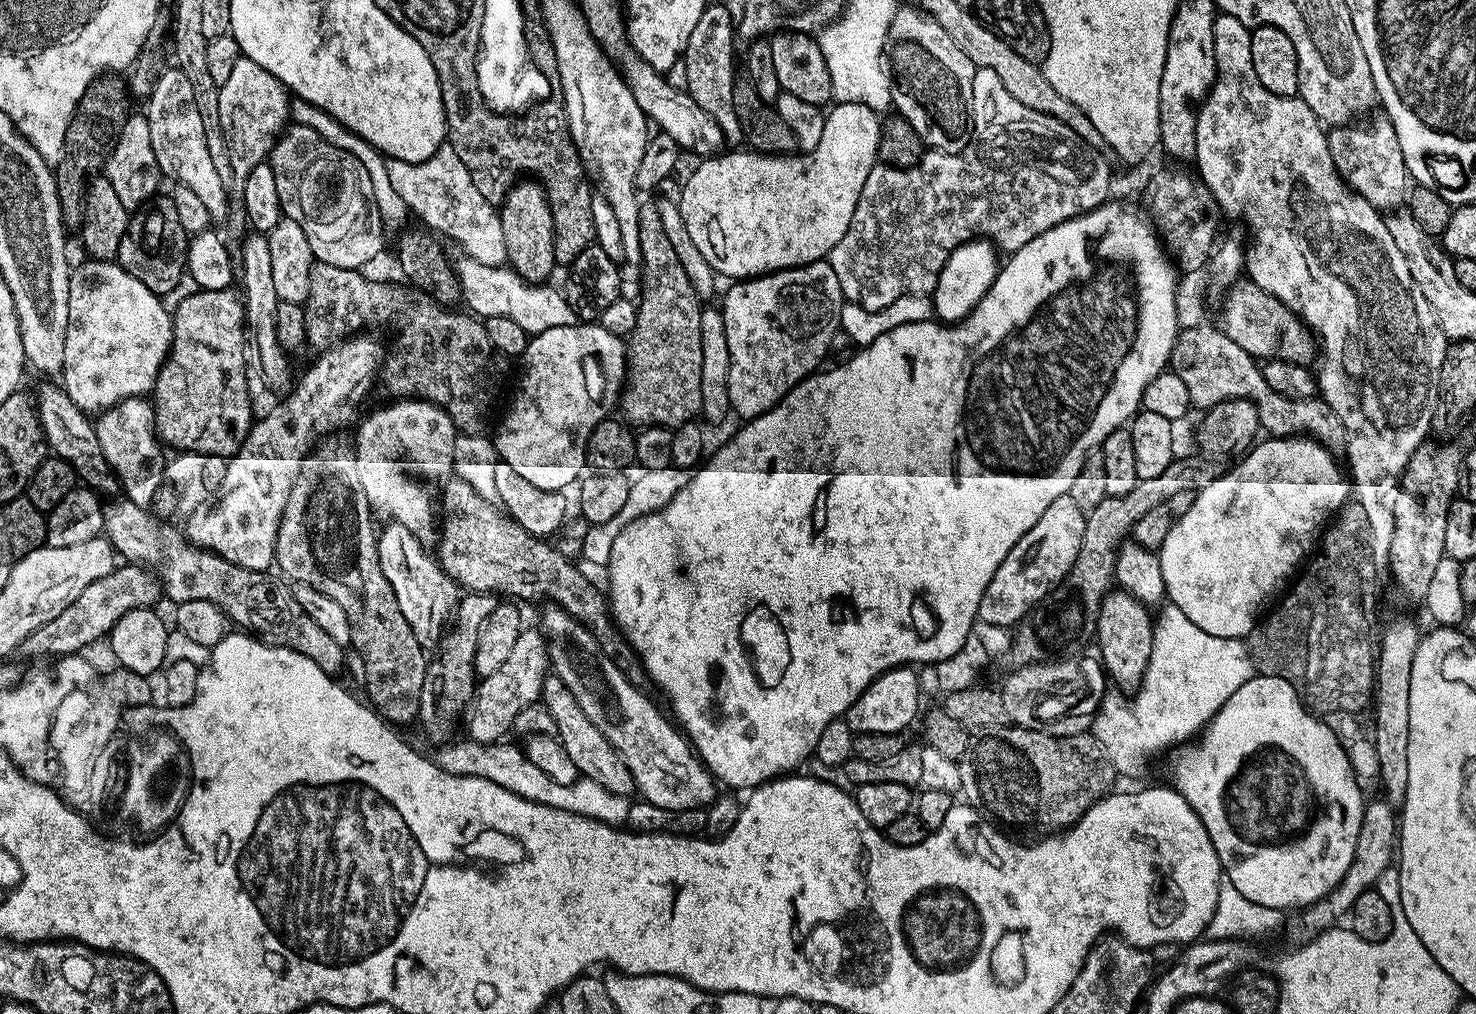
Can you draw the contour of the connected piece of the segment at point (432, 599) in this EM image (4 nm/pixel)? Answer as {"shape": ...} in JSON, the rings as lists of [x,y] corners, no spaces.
{"shape":[[[391,521],[389,525],[388,540],[382,538],[377,541],[382,574],[386,575],[386,580],[390,582],[398,608],[409,623],[420,648],[426,652],[431,649],[433,651],[439,645],[444,630],[442,625],[447,620],[449,623],[457,610],[460,601],[459,585],[445,574],[439,561],[428,554],[429,549],[412,531],[396,521]]]}

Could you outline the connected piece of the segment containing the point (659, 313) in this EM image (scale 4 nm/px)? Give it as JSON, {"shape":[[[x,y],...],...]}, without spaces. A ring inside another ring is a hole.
{"shape":[[[641,203],[638,242],[641,289],[636,325],[626,340],[626,379],[618,408],[624,411],[623,419],[637,429],[657,427],[675,430],[682,424],[695,421],[702,413],[702,301],[696,296],[694,286],[682,270],[682,263],[674,254],[673,245],[666,238],[655,203]]]}

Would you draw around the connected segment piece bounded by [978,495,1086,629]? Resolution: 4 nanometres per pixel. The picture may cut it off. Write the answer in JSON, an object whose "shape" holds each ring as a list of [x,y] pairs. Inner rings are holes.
{"shape":[[[1072,497],[1054,498],[1054,502],[1046,506],[1046,514],[1042,514],[1026,534],[1022,534],[1014,550],[1002,558],[1002,566],[994,570],[994,578],[990,578],[990,586],[986,586],[982,594],[978,619],[1007,629],[1019,624],[1034,605],[1064,581],[1074,566],[1082,546],[1085,519],[1086,514]]]}

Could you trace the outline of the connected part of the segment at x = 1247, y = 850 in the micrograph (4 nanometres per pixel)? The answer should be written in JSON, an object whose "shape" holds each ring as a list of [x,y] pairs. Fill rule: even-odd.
{"shape":[[[1254,674],[1242,686],[1238,686],[1238,690],[1230,694],[1230,698],[1226,698],[1222,710],[1214,714],[1214,718],[1204,727],[1203,732],[1171,753],[1171,756],[1173,755],[1171,787],[1175,788],[1178,794],[1182,794],[1182,798],[1190,802],[1194,814],[1202,818],[1202,826],[1206,826],[1206,834],[1210,834],[1210,842],[1214,842],[1214,850],[1220,859],[1223,875],[1234,886],[1234,890],[1242,894],[1242,898],[1250,898],[1250,902],[1258,902],[1258,906],[1267,908],[1303,910],[1309,904],[1328,897],[1336,889],[1338,882],[1342,882],[1346,870],[1350,870],[1350,862],[1358,846],[1366,796],[1360,791],[1356,775],[1350,766],[1350,758],[1346,758],[1346,750],[1342,750],[1340,741],[1340,737],[1329,724],[1324,723],[1320,717],[1312,715],[1290,681],[1277,676]]]}

